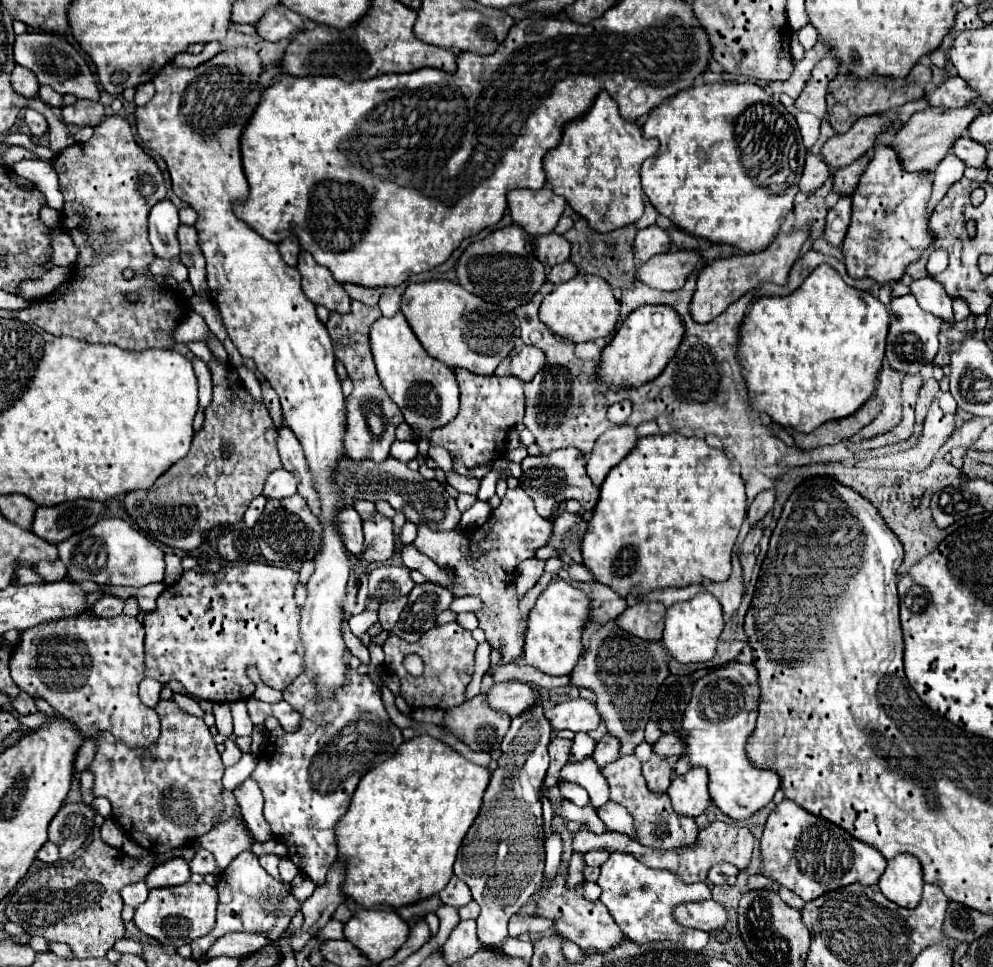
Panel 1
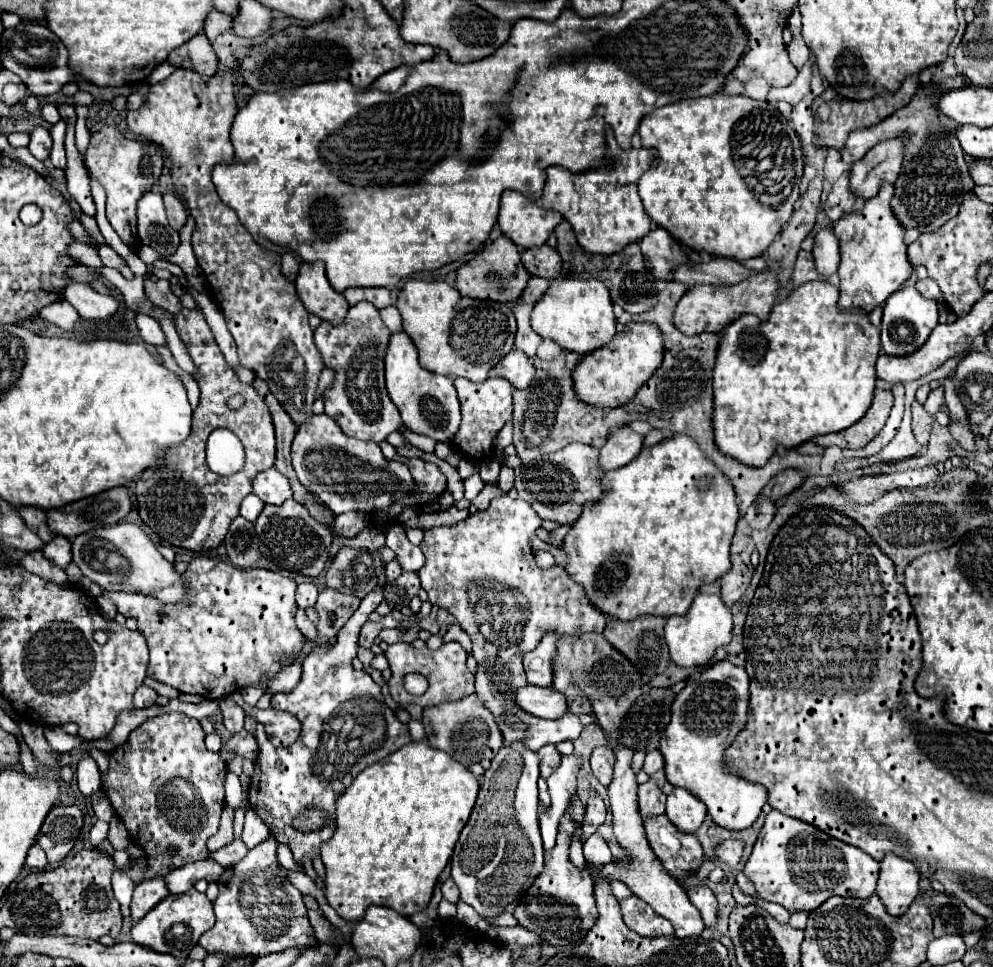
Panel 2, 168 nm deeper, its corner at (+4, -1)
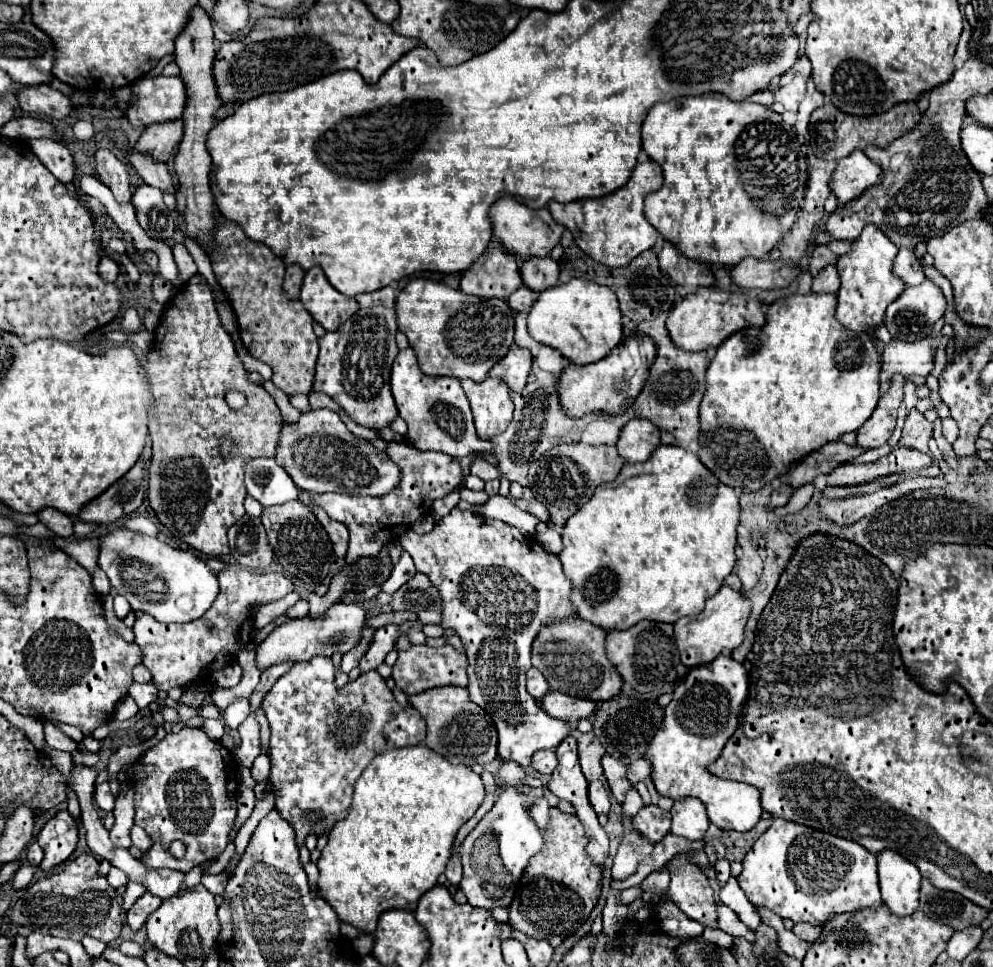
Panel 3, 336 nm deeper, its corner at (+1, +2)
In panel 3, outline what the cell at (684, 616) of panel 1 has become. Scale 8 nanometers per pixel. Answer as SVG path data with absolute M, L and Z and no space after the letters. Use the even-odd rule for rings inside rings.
M723 585L713 597L707 599L705 609L695 617L683 617L675 623L675 643L679 647L681 663L687 667L709 665L717 655L729 653L743 643L743 629L751 611L751 603L739 591Z

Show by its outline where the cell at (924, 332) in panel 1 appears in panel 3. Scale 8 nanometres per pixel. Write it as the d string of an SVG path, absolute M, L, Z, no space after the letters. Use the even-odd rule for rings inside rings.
M925 279L917 287L905 287L905 291L887 307L885 327L893 339L919 341L931 333L931 327L945 313L945 297L941 289Z

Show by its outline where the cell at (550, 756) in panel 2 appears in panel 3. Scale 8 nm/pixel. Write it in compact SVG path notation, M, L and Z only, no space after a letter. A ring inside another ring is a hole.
M541 749L533 755L533 761L531 761L531 767L541 773L541 775L551 775L557 767L557 755L555 755L555 749Z

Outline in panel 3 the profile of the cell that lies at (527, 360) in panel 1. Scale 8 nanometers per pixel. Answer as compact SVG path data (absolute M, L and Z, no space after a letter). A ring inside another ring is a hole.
M513 347L491 371L491 377L503 379L511 391L523 391L531 371L531 353L527 349Z

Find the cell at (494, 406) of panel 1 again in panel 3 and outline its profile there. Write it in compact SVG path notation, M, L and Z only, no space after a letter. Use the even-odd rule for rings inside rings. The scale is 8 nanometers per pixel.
M487 377L481 383L461 379L461 387L465 389L465 395L471 403L479 439L491 439L509 427L513 403L509 397L507 383L495 377Z

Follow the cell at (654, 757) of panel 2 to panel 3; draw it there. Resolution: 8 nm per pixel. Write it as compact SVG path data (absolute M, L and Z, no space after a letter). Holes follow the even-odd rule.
M637 759L635 763L631 763L629 765L629 771L627 771L627 777L629 777L629 781L631 783L639 783L639 781L643 781L645 777L649 777L651 775L651 763L647 761L647 759Z

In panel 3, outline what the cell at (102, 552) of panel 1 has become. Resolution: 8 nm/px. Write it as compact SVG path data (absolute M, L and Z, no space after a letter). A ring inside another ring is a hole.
M117 527L105 535L99 535L99 567L107 573L111 587L117 589L119 595L123 595L133 611L145 611L153 615L157 621L163 623L187 623L193 619L199 619L205 615L205 611L213 605L219 585L215 573L193 553L173 549L171 545L125 529ZM143 567L155 573L155 577L161 577L167 583L167 589L163 593L153 593L145 589L147 579L143 579Z

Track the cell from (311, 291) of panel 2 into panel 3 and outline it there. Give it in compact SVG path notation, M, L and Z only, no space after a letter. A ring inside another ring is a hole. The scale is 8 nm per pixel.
M319 265L311 267L305 273L299 299L305 305L305 309L313 315L313 319L325 327L325 331L335 331L359 309L355 299L339 293L327 281Z

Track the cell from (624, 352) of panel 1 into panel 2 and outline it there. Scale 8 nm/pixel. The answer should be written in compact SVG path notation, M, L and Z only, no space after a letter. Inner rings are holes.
M636 322L628 324L608 346L594 350L578 362L572 372L576 398L596 408L618 408L628 404L636 396L638 388L656 372L656 366L660 366L660 354L664 354L664 350L656 326Z

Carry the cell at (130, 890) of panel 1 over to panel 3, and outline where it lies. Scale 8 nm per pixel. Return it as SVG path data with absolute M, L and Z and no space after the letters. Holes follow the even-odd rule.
M111 867L111 871L109 871L109 875L107 875L107 881L111 883L111 887L115 887L115 889L119 889L119 887L123 887L123 885L127 885L127 875L123 875L123 871L119 871L117 867Z

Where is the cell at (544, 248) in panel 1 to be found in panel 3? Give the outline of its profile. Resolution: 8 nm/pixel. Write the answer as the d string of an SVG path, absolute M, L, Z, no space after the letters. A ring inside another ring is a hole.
M549 255L543 257L543 259L531 257L531 259L525 259L521 263L521 277L523 277L523 283L529 289L539 293L539 291L543 291L547 287L557 285L557 281L559 281L559 265Z

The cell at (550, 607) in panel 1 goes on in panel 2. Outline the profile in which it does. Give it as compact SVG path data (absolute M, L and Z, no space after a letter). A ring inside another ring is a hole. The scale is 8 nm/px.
M548 632L536 650L524 656L524 670L528 676L528 684L550 688L552 686L552 656L556 654L556 638L560 634Z

